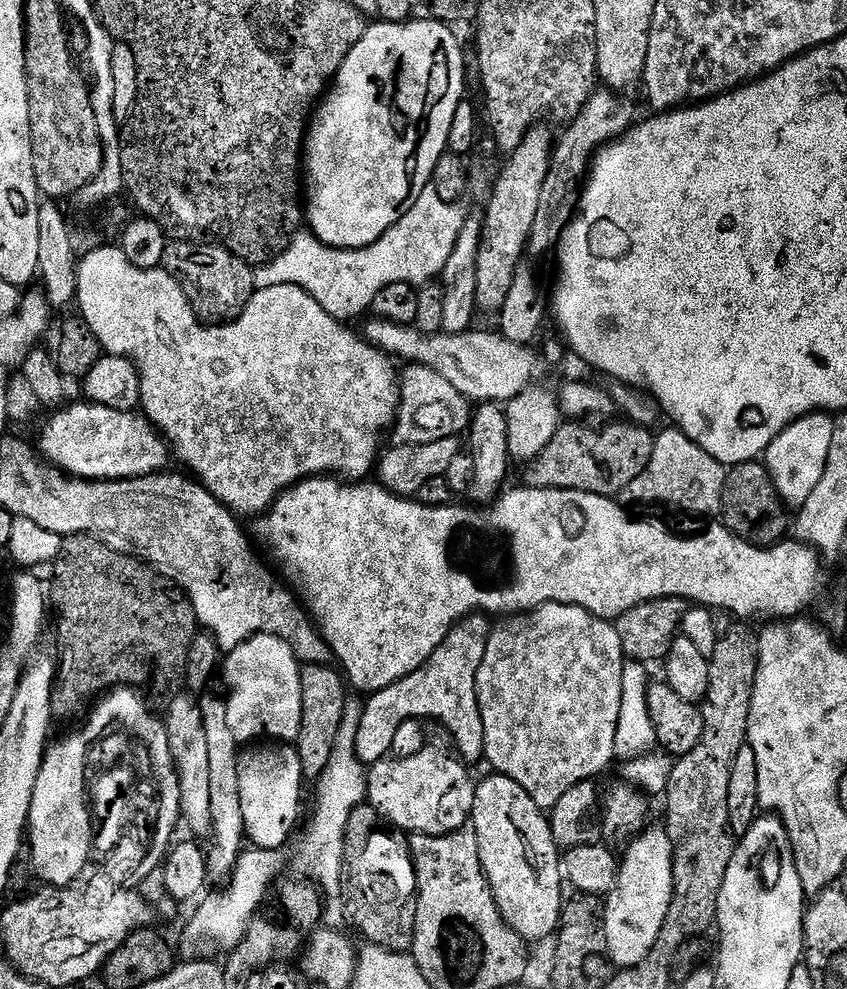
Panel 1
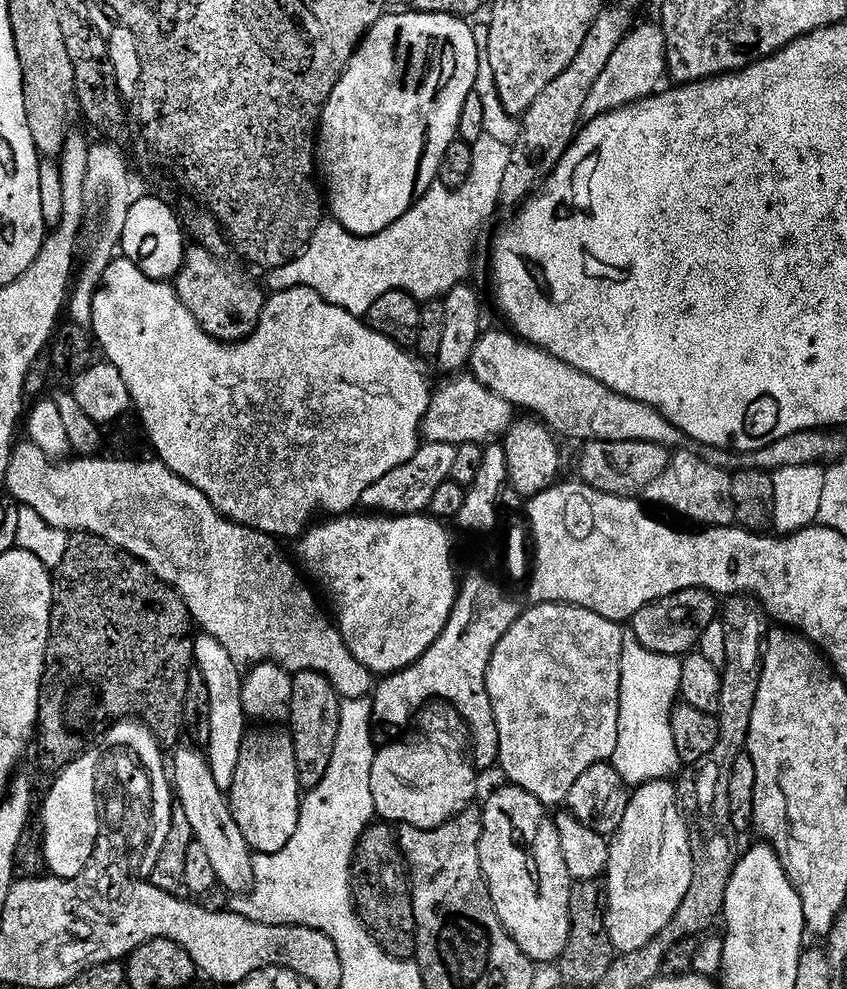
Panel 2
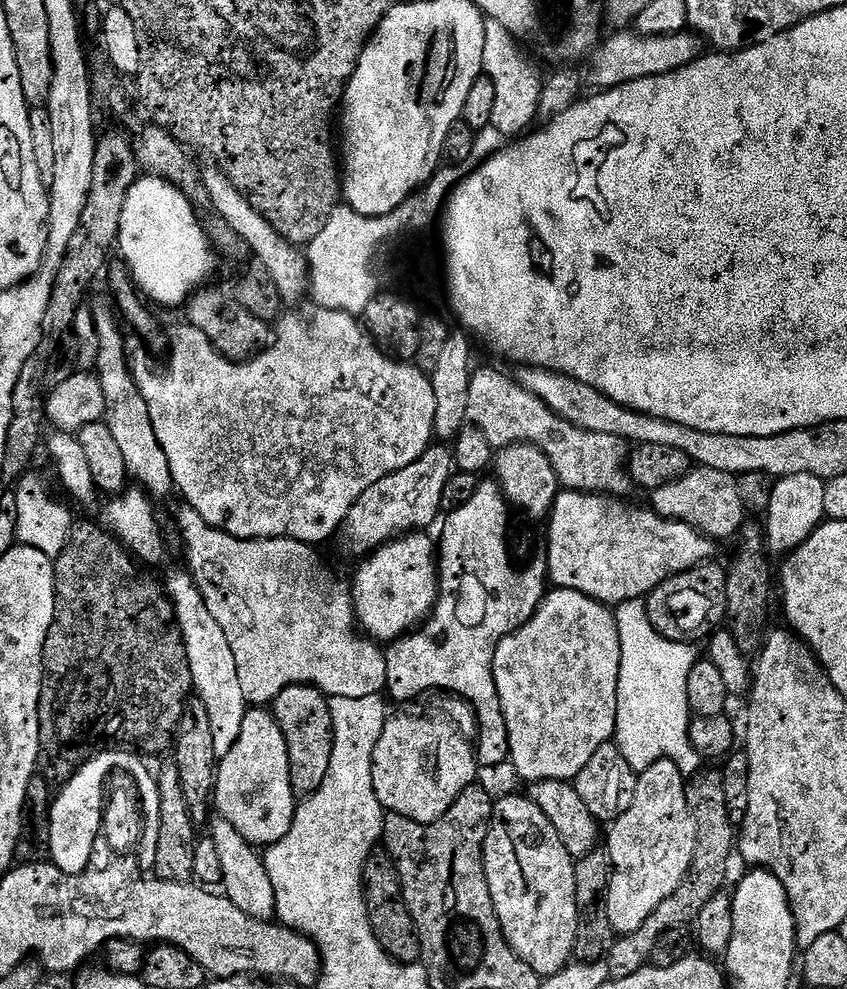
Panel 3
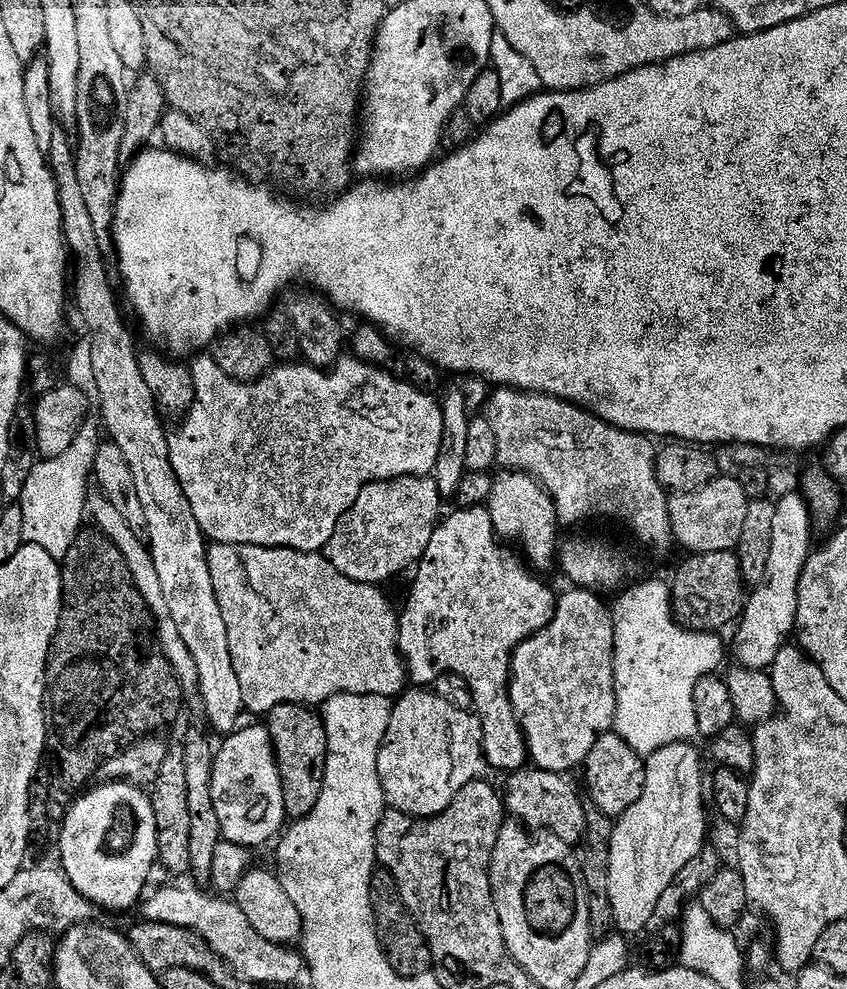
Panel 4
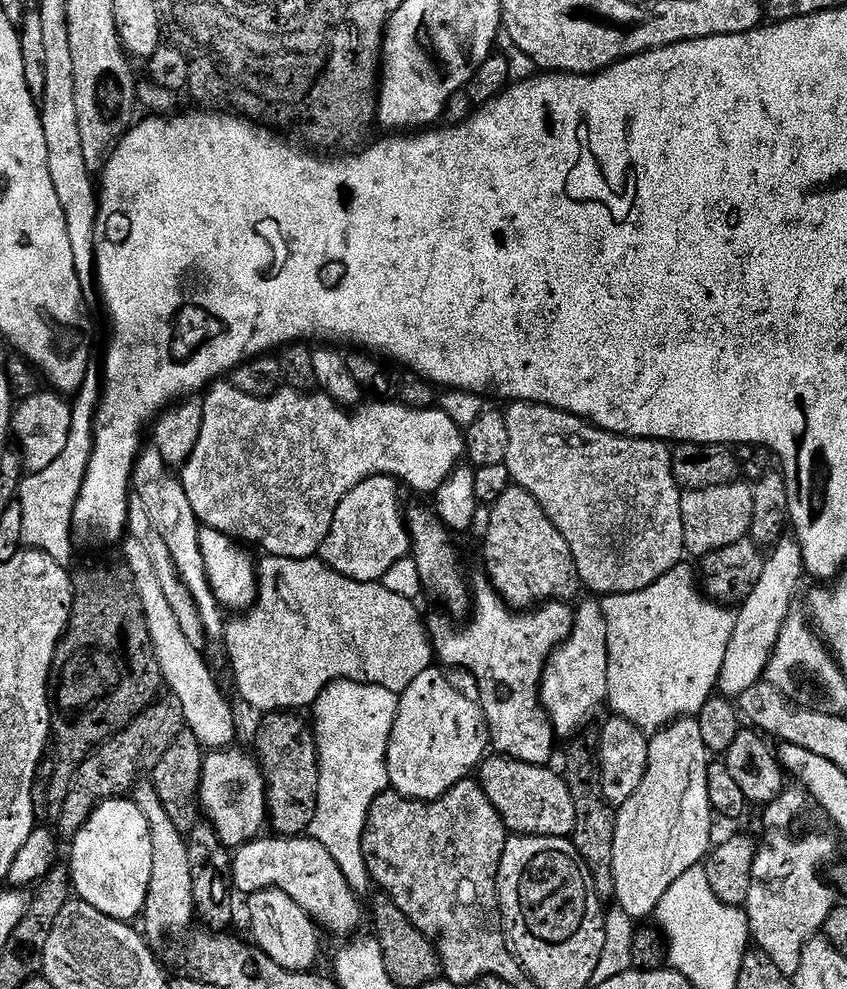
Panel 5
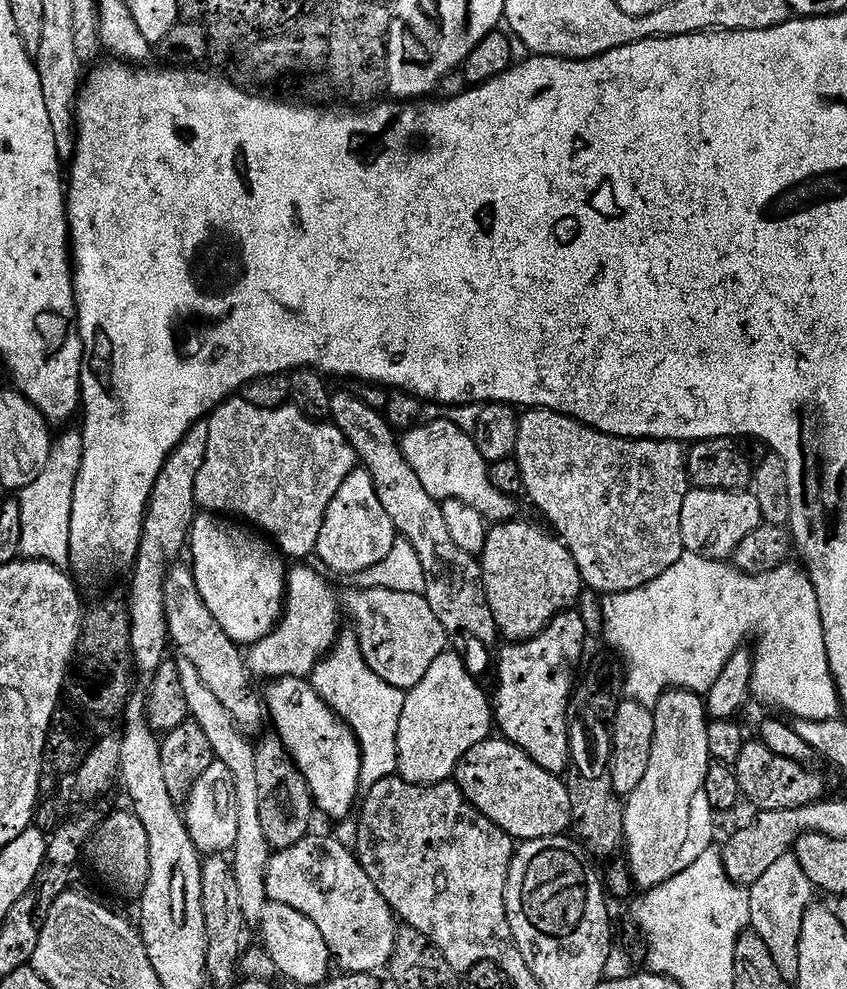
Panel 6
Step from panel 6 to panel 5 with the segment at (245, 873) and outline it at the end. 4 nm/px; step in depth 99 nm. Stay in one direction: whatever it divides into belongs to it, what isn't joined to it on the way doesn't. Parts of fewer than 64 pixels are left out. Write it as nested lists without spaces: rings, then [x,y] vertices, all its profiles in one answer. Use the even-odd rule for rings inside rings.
[[[131,535],[124,538],[123,548],[122,558],[134,576],[160,672],[164,676],[167,689],[178,698],[182,705],[187,731],[194,734],[206,750],[221,751],[231,747],[236,742],[236,718],[232,708],[202,656],[200,652],[202,650],[190,642],[183,633],[182,626],[179,625],[178,618],[175,617],[174,610],[170,607],[170,601],[166,599],[166,594],[159,585],[158,574],[155,573],[154,562],[151,561],[150,554],[147,553],[143,543]]]

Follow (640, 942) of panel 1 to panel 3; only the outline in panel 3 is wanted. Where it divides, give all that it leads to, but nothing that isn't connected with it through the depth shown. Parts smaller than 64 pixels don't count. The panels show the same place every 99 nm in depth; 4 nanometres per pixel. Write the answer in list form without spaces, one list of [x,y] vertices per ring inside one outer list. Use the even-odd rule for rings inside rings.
[[[659,760],[639,773],[630,810],[609,828],[606,851],[612,863],[612,881],[608,884],[610,926],[620,936],[629,936],[678,890],[694,858],[696,827],[688,805],[688,786],[674,761]]]

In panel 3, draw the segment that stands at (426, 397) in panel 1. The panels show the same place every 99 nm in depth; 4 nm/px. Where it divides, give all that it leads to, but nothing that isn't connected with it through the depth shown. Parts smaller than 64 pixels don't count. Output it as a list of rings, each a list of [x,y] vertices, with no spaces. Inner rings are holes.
[[[479,368],[472,372],[470,382],[470,398],[467,423],[471,427],[482,430],[490,441],[493,450],[508,448],[511,444],[532,444],[546,458],[550,458],[550,466],[554,466],[554,474],[558,474],[561,485],[569,492],[595,492],[617,498],[627,497],[627,492],[634,488],[629,476],[630,448],[627,443],[610,434],[594,434],[590,430],[582,430],[566,418],[554,414],[542,398],[530,394],[521,384],[516,383],[510,376],[503,376],[496,368]]]

